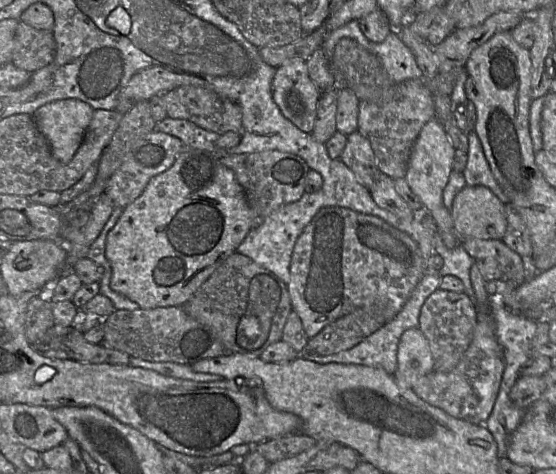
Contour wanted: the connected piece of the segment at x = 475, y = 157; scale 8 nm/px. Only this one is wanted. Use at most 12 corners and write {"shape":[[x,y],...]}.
{"shape":[[468,136],[466,186],[485,186],[504,204],[503,193],[490,170],[479,137]]}

